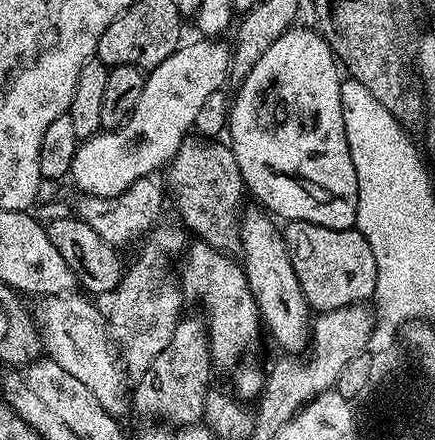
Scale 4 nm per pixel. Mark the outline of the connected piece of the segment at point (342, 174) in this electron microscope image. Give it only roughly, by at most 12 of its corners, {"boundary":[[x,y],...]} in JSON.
{"boundary":[[318,30],[238,84],[229,146],[272,216],[352,229],[341,67]]}

